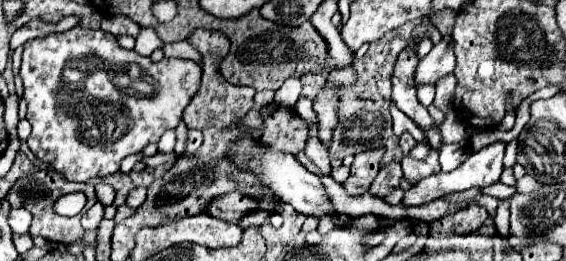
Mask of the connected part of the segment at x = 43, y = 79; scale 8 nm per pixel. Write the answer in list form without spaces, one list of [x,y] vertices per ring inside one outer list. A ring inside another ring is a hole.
[[[77,26],[65,34],[53,34],[25,44],[23,62],[23,98],[27,100],[27,120],[33,126],[27,144],[31,152],[47,162],[53,170],[63,174],[73,182],[89,182],[93,178],[105,178],[119,170],[119,164],[125,156],[143,152],[151,142],[159,142],[165,130],[177,128],[181,114],[191,98],[201,86],[201,66],[191,60],[167,60],[153,64],[149,58],[139,56],[135,50],[125,50],[117,44],[115,36],[93,30],[87,26]],[[133,66],[139,66],[139,74],[133,72]],[[67,70],[79,70],[79,82],[65,76]],[[127,72],[129,84],[121,86],[115,82],[115,76]],[[83,84],[83,92],[77,92],[77,86]]]

